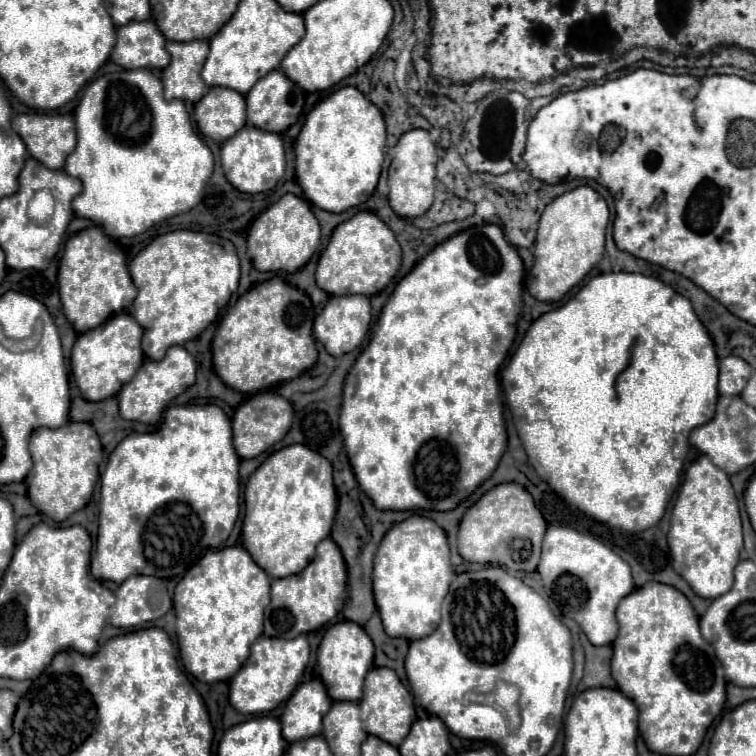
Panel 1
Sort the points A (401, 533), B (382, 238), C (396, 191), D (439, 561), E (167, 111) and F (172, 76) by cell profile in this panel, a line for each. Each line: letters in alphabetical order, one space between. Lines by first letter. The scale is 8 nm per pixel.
A D
B
C
E
F

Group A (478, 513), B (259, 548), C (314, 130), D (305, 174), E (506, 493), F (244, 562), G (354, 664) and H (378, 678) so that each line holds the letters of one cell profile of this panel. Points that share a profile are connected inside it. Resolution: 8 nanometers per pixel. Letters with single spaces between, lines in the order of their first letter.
A E
B
C D
F
G
H

